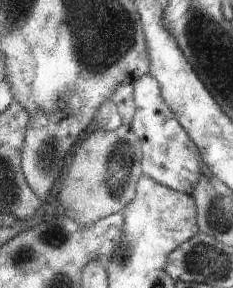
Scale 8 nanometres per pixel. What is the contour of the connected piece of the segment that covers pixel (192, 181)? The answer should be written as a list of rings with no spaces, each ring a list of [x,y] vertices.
[[[149,73],[133,81],[135,112],[130,125],[141,136],[143,170],[158,183],[182,193],[191,193],[206,172],[202,155],[192,137],[181,126],[181,122],[171,114],[169,104],[163,99],[158,80]]]

